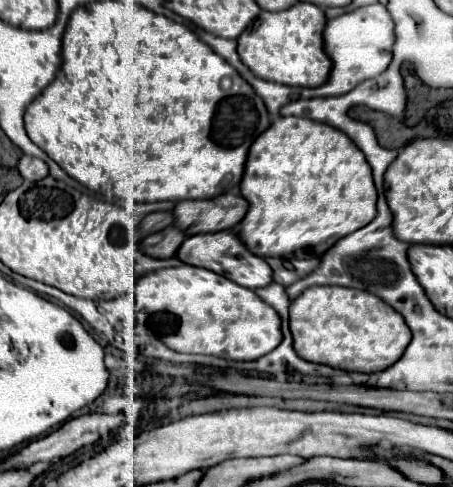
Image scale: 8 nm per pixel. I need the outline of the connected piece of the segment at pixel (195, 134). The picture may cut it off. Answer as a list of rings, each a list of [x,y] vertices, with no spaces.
[[[91,2],[87,6],[77,8],[69,22],[67,30],[63,34],[63,66],[57,72],[57,78],[37,96],[29,110],[25,110],[25,130],[37,146],[49,158],[53,158],[71,178],[79,180],[87,188],[99,192],[107,182],[113,186],[113,194],[119,200],[127,202],[159,202],[159,200],[185,200],[185,198],[215,198],[227,192],[227,188],[233,188],[241,182],[245,160],[251,144],[255,142],[257,134],[265,132],[271,126],[269,110],[259,94],[229,66],[219,54],[213,54],[205,42],[201,42],[193,32],[189,32],[183,24],[177,24],[161,14],[155,14],[139,4],[125,4],[125,2]]]

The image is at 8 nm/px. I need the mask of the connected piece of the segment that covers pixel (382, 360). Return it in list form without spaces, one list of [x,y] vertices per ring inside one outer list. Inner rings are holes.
[[[341,286],[307,288],[291,302],[289,326],[301,358],[345,372],[381,372],[397,362],[411,342],[411,330],[387,302],[371,292]]]

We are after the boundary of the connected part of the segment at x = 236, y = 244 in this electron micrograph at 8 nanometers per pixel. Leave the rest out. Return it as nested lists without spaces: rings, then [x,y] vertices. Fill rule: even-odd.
[[[233,230],[191,236],[191,238],[187,238],[181,244],[181,248],[177,252],[177,258],[181,262],[185,262],[185,264],[217,272],[217,274],[221,274],[221,276],[237,282],[239,286],[245,286],[245,288],[251,288],[251,290],[265,288],[265,286],[269,286],[273,282],[273,270],[271,270],[271,266],[263,258],[251,254]]]

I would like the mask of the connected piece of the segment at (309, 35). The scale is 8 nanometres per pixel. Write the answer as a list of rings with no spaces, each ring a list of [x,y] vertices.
[[[299,2],[283,12],[261,12],[253,24],[237,40],[237,52],[241,60],[263,80],[279,82],[287,86],[317,88],[327,82],[331,72],[331,60],[323,50],[323,30],[327,18],[319,6]]]

